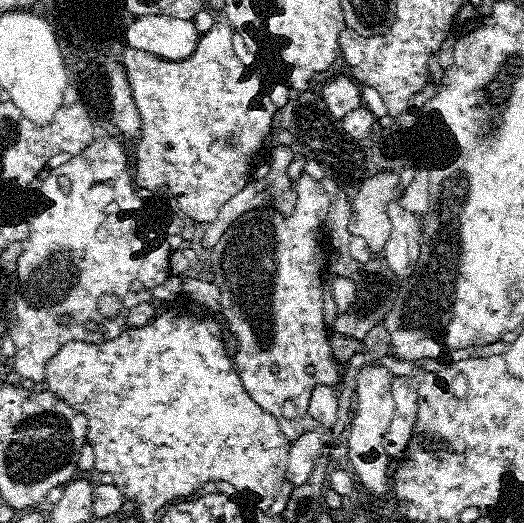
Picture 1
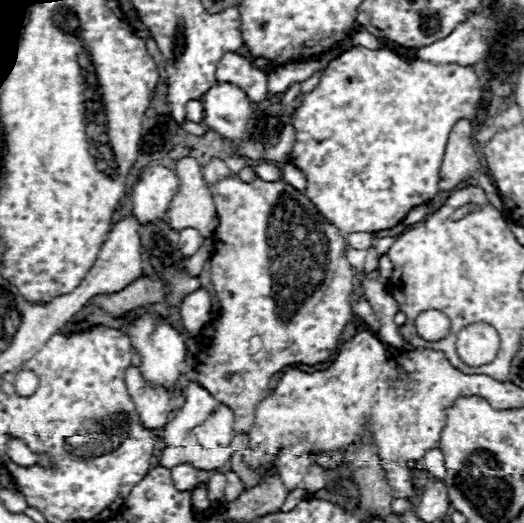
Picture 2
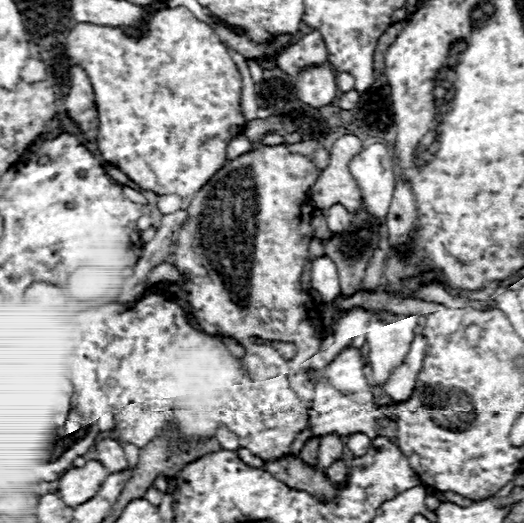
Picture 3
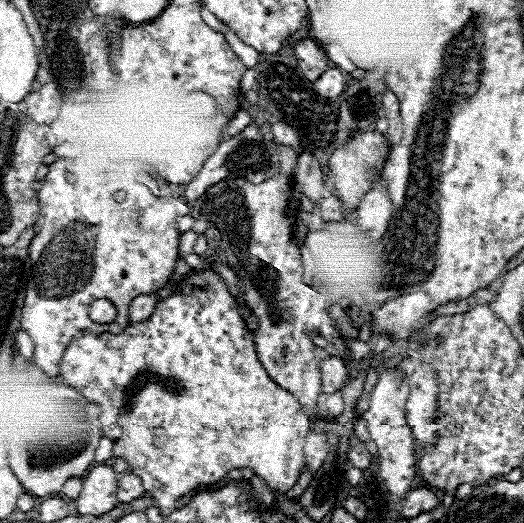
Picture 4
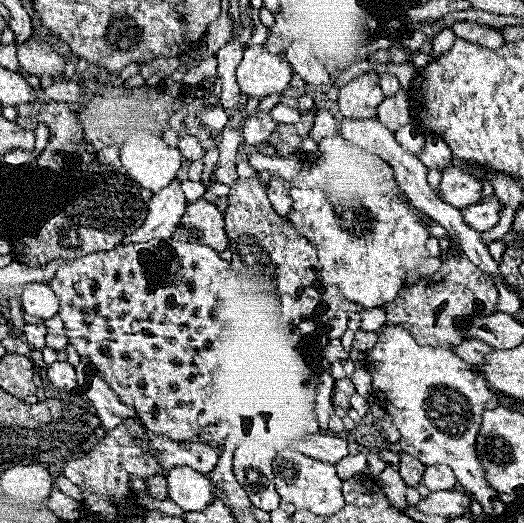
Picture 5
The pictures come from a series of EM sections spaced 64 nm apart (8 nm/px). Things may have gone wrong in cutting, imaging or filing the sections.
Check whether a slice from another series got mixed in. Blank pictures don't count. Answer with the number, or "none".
5

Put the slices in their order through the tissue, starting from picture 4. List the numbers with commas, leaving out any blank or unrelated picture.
4, 1, 3, 2

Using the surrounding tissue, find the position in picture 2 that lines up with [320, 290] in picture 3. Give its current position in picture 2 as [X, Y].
[201, 315]

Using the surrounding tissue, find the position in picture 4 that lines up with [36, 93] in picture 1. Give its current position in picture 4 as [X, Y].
[4, 65]

